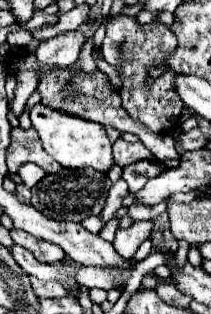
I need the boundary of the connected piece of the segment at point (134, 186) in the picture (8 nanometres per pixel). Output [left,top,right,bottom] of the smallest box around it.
[123,162,167,192]

